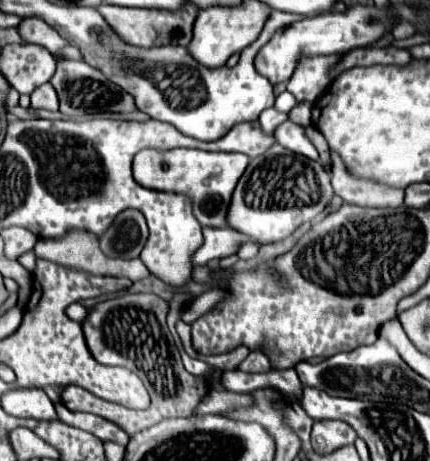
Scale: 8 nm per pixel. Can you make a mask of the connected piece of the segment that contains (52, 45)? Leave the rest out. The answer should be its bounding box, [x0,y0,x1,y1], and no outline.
[19,17,67,55]

